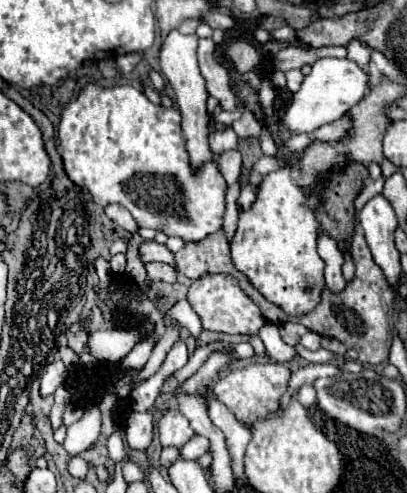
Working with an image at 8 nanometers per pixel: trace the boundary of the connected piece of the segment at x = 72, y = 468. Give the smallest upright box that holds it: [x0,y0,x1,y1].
[68,455,88,475]

